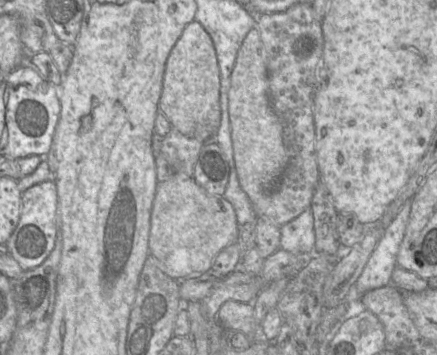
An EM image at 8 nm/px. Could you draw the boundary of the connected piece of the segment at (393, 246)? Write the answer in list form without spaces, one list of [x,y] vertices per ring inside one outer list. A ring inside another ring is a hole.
[[[408,199],[385,228],[381,239],[355,282],[360,297],[367,291],[391,284],[391,275],[397,266],[397,254],[405,234],[410,211],[411,200]]]

